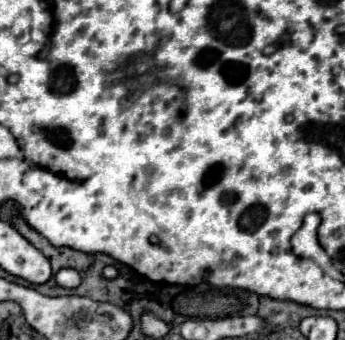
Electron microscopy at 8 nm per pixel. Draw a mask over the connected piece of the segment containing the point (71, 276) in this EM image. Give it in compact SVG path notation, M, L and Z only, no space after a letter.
M60 269L60 271L56 273L56 283L58 283L60 287L72 289L72 287L78 287L78 285L80 285L80 275L78 275L78 271L74 271L74 269Z

